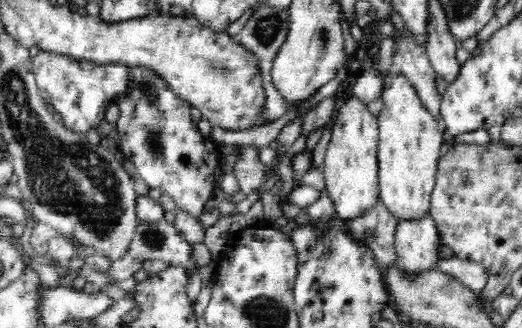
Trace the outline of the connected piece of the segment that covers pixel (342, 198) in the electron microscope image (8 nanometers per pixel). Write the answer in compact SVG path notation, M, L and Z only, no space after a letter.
M356 96L349 98L343 106L339 106L333 138L327 146L324 164L321 170L324 174L326 192L331 198L336 214L344 221L359 218L371 208L375 208L379 200L378 181L378 120L367 109L367 105Z

